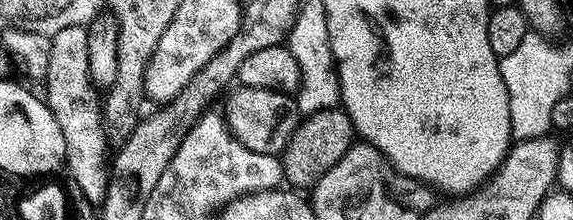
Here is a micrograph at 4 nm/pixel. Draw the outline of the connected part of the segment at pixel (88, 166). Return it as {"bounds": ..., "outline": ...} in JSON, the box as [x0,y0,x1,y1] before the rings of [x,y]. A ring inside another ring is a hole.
{"bounds":[43,24,111,203],"outline":[[[62,24],[58,33],[52,34],[51,59],[43,80],[43,100],[55,115],[59,131],[63,131],[65,165],[68,176],[73,177],[86,192],[87,199],[101,203],[109,185],[111,174],[107,157],[105,161],[105,122],[101,115],[102,102],[93,87],[87,67],[88,28],[82,25]]]}

